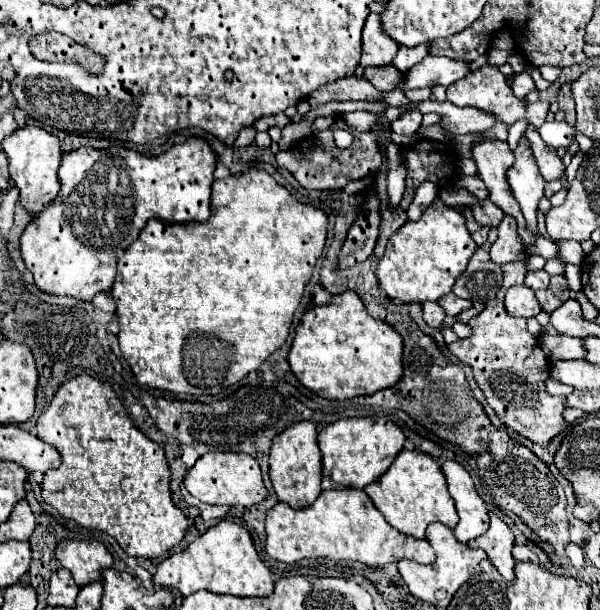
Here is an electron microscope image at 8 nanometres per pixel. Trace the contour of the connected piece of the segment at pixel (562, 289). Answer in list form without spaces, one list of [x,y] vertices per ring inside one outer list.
[[[555,275],[555,277],[551,277],[549,287],[543,291],[537,291],[535,295],[537,295],[541,309],[547,313],[553,313],[553,309],[557,309],[561,303],[565,303],[569,299],[567,281],[561,275]]]

